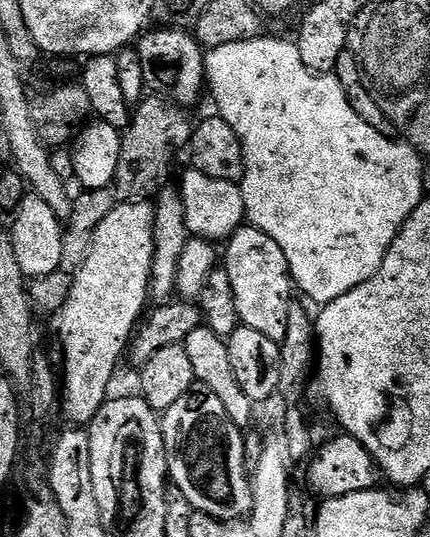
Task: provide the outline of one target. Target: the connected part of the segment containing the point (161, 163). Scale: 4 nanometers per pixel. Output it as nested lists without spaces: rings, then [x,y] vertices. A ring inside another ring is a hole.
[[[145,97],[135,107],[131,122],[121,137],[119,169],[115,169],[115,177],[103,189],[82,190],[81,196],[73,200],[73,212],[65,227],[65,256],[61,269],[32,284],[31,299],[38,312],[46,311],[53,316],[60,312],[79,269],[83,269],[83,261],[87,261],[87,253],[91,253],[95,229],[99,229],[99,221],[103,221],[103,217],[107,217],[111,209],[124,203],[149,201],[161,194],[168,184],[165,182],[169,179],[169,166],[172,165],[177,150],[180,147],[181,150],[188,148],[189,138],[193,136],[195,123],[194,120],[189,120],[189,115],[186,108],[178,107],[164,97]]]

